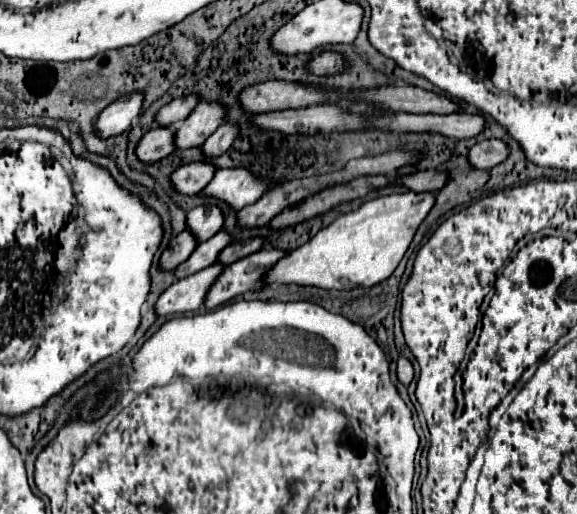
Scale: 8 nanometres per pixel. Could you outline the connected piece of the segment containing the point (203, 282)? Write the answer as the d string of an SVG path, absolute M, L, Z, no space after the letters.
M212 264L188 278L176 280L170 288L162 292L162 296L156 302L156 316L168 316L168 314L178 314L178 312L192 312L198 310L204 304L204 296L216 276L224 268L220 264Z

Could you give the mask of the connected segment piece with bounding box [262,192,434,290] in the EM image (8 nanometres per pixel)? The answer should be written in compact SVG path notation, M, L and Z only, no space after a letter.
M402 192L390 196L378 196L364 202L358 210L342 214L328 228L322 228L310 242L280 258L264 276L264 284L308 284L318 288L346 290L346 282L352 286L372 288L386 280L402 256L406 254L420 222L434 206L434 194Z

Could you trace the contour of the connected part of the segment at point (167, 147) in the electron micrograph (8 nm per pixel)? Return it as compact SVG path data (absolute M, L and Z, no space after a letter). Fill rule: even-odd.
M152 128L140 138L134 154L142 164L154 164L174 150L172 140L174 132L170 128Z

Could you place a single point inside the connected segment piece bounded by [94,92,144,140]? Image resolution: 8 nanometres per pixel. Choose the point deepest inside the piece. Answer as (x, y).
(115, 119)

